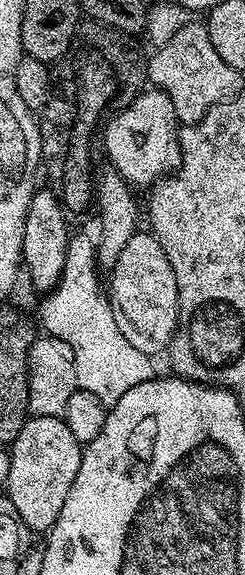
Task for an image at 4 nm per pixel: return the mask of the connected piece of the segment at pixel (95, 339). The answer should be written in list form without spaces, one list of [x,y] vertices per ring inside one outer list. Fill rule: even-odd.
[[[79,234],[70,239],[65,252],[65,268],[61,272],[61,280],[55,289],[46,295],[47,298],[39,306],[38,321],[48,335],[57,340],[65,340],[73,352],[73,368],[77,368],[76,387],[91,392],[110,408],[129,392],[129,388],[137,388],[137,384],[145,384],[156,377],[157,370],[152,359],[145,352],[133,348],[129,340],[125,340],[121,328],[117,328],[115,313],[111,307],[110,297],[99,287],[95,276],[97,271],[97,246],[85,235]]]

